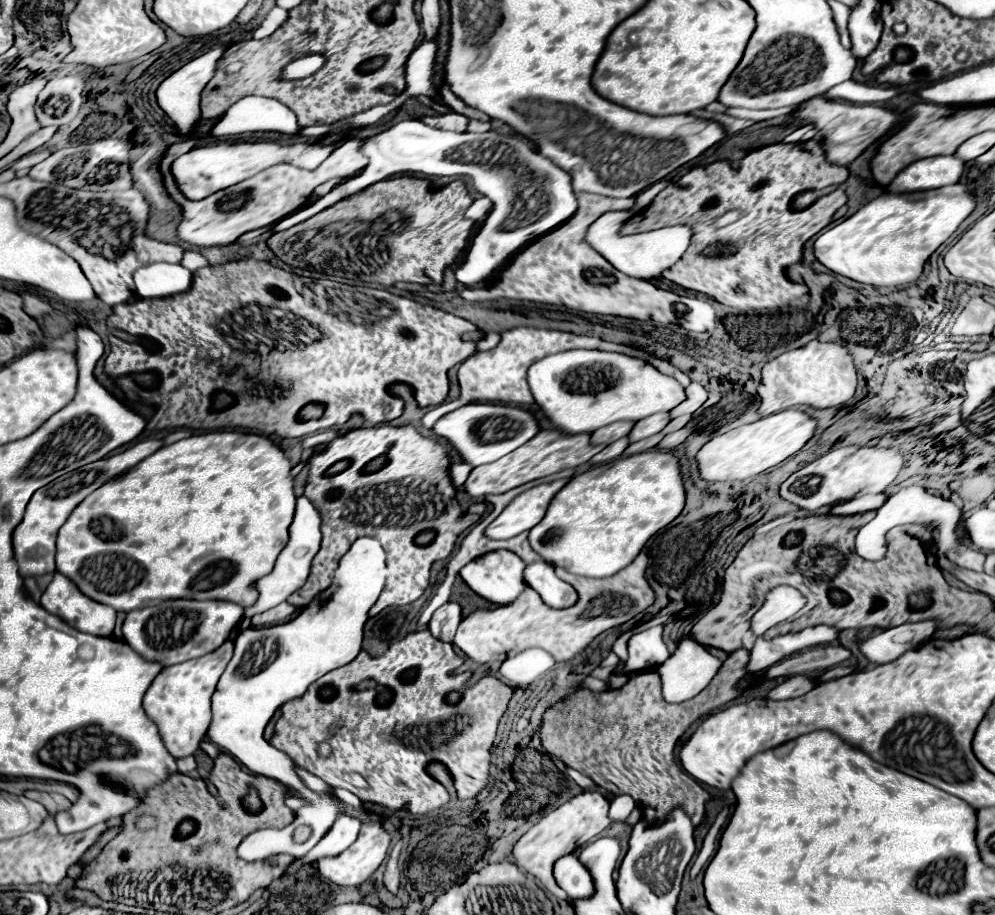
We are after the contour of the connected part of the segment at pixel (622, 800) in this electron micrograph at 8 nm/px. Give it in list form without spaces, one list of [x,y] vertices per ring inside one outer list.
[[[618,795],[610,803],[610,813],[618,823],[624,823],[624,819],[630,815],[630,807],[634,805],[634,799],[628,795]]]

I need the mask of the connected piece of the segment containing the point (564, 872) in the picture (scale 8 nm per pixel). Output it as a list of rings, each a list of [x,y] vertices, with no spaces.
[[[576,853],[564,855],[562,861],[552,865],[556,885],[564,889],[572,899],[586,899],[594,895],[594,883],[588,869],[578,861]]]

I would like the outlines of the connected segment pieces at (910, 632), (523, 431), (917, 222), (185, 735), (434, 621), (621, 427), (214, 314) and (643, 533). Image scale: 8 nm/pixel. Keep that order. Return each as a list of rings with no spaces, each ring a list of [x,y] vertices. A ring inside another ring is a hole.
[[[935,619],[916,623],[904,623],[898,627],[886,629],[860,645],[862,653],[870,663],[890,663],[907,650],[917,648],[932,638],[937,629]]]
[[[472,403],[466,407],[460,407],[446,417],[442,417],[434,425],[434,433],[440,437],[446,437],[454,449],[460,453],[460,457],[470,463],[472,467],[492,463],[510,451],[518,449],[526,441],[530,441],[540,431],[536,419],[520,409],[510,405],[498,405],[498,403]]]
[[[962,183],[902,195],[884,193],[824,231],[814,243],[814,257],[826,269],[864,285],[906,285],[922,275],[928,257],[958,229],[974,207],[976,201]]]
[[[224,641],[224,645],[220,645],[220,649],[208,653],[204,657],[184,661],[184,663],[178,663],[172,667],[164,667],[164,671],[148,687],[144,701],[142,701],[144,711],[156,723],[160,739],[164,741],[164,747],[168,749],[168,753],[172,753],[172,757],[180,759],[180,757],[194,755],[202,737],[206,735],[210,719],[212,719],[210,697],[216,689],[218,677],[222,675],[222,671],[226,669],[226,665],[232,657],[232,649],[234,649],[234,643]]]
[[[450,601],[450,603],[444,603],[440,609],[434,611],[430,623],[428,623],[428,629],[430,633],[440,639],[440,641],[452,641],[454,633],[456,633],[456,627],[460,625],[462,621],[462,615],[460,615],[460,605]]]
[[[620,421],[620,423],[604,425],[604,429],[596,429],[596,433],[592,433],[590,441],[592,445],[608,445],[620,437],[626,437],[632,427],[634,427],[634,421]]]
[[[242,259],[242,261],[232,261],[224,265],[208,265],[202,267],[194,273],[194,283],[186,293],[178,293],[174,297],[164,297],[164,299],[138,299],[132,303],[120,303],[114,307],[112,315],[108,315],[106,325],[108,325],[108,341],[110,341],[110,353],[104,363],[104,373],[114,379],[114,383],[124,391],[124,393],[134,393],[142,401],[148,401],[148,405],[154,409],[150,417],[150,431],[162,431],[162,429],[256,429],[264,435],[278,435],[278,437],[306,437],[322,429],[332,429],[332,427],[342,427],[352,415],[362,415],[366,421],[378,425],[386,423],[392,419],[398,419],[404,413],[404,399],[392,395],[390,387],[396,383],[408,385],[418,407],[436,407],[444,403],[448,397],[448,369],[454,365],[462,363],[468,359],[472,353],[476,353],[476,343],[468,341],[466,335],[478,331],[478,327],[462,317],[456,317],[452,313],[440,311],[430,305],[420,305],[408,297],[394,295],[390,291],[382,289],[372,289],[372,287],[354,287],[354,293],[350,295],[350,303],[346,305],[346,311],[322,311],[314,303],[308,303],[306,297],[296,291],[294,287],[296,275],[288,273],[280,267],[272,267],[270,263],[256,261],[256,259]],[[276,289],[280,289],[284,295],[278,295]],[[308,403],[320,403],[324,405],[324,417],[322,419],[310,419],[310,421],[300,421],[298,413],[304,405]],[[384,405],[390,405],[390,411],[384,411]]]
[[[666,451],[618,457],[574,475],[550,501],[546,517],[530,529],[532,549],[546,561],[584,577],[610,577],[630,565],[644,543],[684,509],[684,485],[678,459]]]

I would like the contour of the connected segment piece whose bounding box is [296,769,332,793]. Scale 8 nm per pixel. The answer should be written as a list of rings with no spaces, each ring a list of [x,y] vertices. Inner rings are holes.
[[[296,769],[298,771],[298,775],[304,779],[304,783],[310,787],[310,789],[314,789],[314,791],[318,791],[318,793],[332,793],[330,791],[330,785],[326,785],[320,777],[314,777],[312,773],[306,773],[304,769]]]

